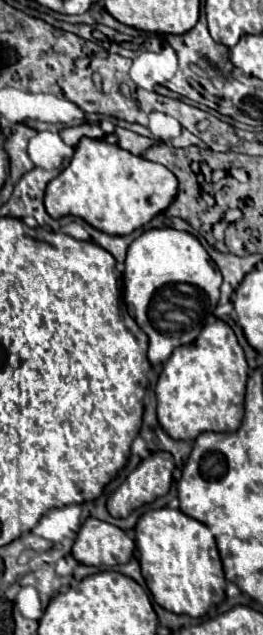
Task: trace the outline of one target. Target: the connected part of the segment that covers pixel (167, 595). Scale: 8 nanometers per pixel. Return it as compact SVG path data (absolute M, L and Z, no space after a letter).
M149 510L135 526L135 542L139 550L141 574L153 600L161 608L199 618L205 616L211 606L223 602L227 582L215 538L205 524L185 516L181 510Z

